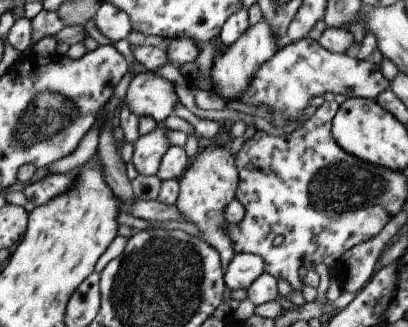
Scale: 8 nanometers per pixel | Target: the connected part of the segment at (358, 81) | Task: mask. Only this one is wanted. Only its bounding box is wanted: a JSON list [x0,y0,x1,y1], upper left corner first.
[237,39,390,128]

